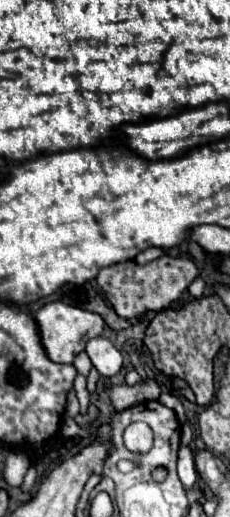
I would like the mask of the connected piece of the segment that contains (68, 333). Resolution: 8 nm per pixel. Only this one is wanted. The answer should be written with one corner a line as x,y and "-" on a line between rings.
52,301
46,303
38,313
36,313
38,329
42,335
42,345
48,353
48,357
56,363
72,363
78,353
84,351
84,345
88,339
102,335
104,329
104,319
98,313
84,311
74,305
66,305
62,301

